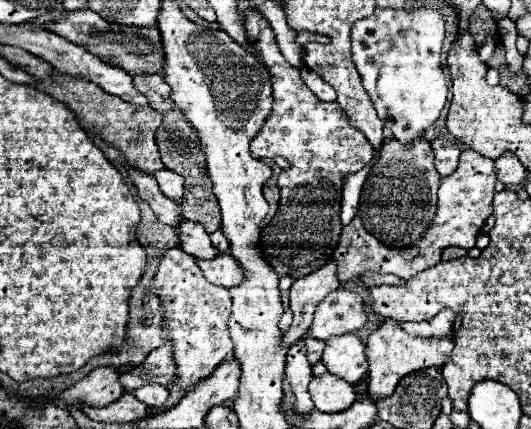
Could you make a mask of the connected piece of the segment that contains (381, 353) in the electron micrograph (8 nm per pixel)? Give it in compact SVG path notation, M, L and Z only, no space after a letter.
M384 317L384 321L378 325L378 329L374 329L370 333L370 337L366 341L366 357L370 363L368 391L370 391L372 399L392 395L398 381L412 371L426 369L426 367L442 367L448 361L448 357L452 355L452 349L454 349L452 335L446 337L446 343L426 343L426 339L422 339L422 337L408 335L396 319Z

